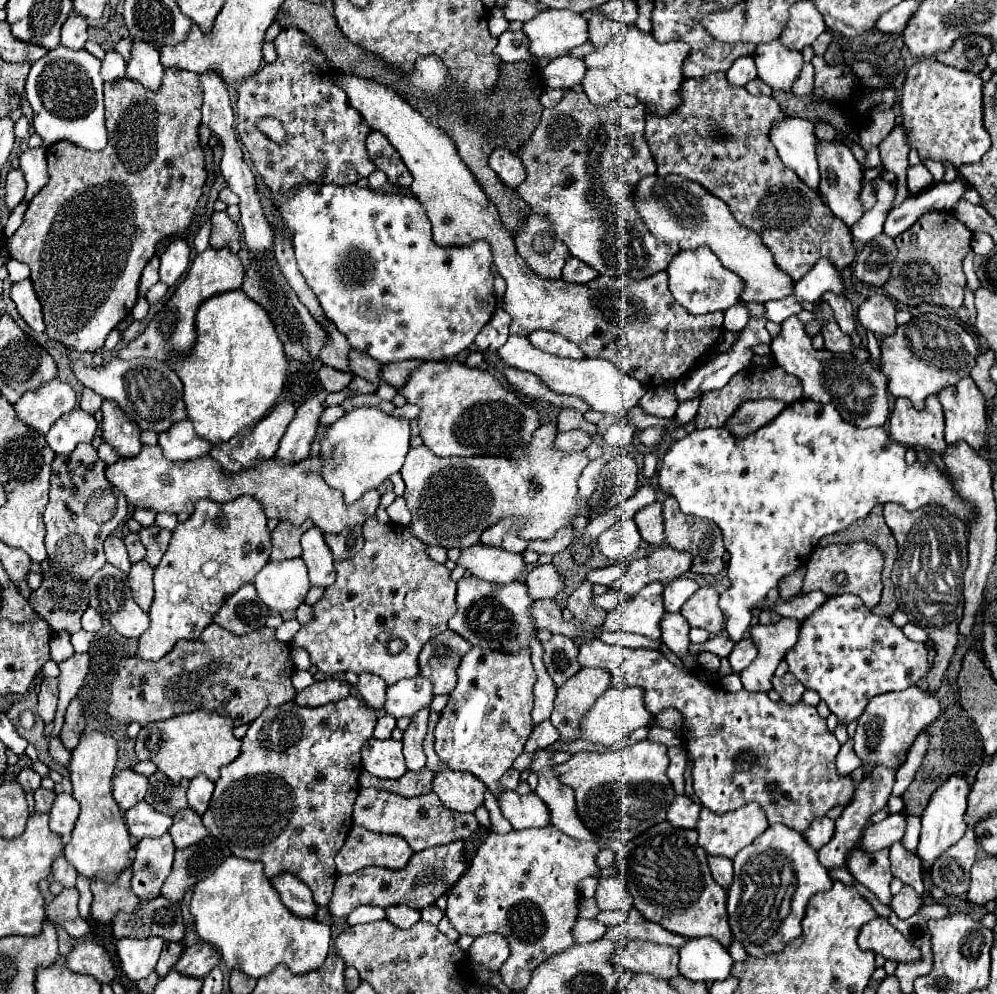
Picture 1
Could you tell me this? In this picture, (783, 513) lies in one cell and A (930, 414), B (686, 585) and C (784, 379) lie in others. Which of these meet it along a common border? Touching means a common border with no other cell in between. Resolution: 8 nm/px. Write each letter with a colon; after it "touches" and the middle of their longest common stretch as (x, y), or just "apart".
A: touches (895, 439)
B: apart
C: touches (711, 427)

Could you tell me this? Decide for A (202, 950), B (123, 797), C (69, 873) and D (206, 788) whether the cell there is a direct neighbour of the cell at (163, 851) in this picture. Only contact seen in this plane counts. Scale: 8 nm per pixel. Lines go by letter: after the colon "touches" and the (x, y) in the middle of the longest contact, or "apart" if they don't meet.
A: apart
B: apart
C: apart
D: apart

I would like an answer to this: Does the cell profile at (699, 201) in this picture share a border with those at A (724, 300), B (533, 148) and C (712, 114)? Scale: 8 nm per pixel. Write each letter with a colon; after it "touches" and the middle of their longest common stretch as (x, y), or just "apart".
A: touches (720, 263)
B: touches (642, 216)
C: touches (736, 219)

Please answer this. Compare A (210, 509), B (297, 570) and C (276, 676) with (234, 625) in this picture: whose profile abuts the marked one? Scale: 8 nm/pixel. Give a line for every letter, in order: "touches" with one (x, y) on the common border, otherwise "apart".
A: touches (230, 595)
B: touches (260, 598)
C: touches (235, 633)

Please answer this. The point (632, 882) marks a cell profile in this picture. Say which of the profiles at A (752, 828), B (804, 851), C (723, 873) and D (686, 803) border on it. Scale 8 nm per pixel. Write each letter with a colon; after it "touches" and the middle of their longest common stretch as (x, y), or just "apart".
A: touches (698, 842)
B: touches (727, 917)
C: touches (712, 876)
D: touches (678, 827)

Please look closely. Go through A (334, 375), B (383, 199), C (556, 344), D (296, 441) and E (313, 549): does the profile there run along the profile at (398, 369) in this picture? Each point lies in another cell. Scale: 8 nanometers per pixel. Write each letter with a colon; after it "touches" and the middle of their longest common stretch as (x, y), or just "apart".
A: apart
B: touches (401, 359)
C: apart
D: apart
E: apart

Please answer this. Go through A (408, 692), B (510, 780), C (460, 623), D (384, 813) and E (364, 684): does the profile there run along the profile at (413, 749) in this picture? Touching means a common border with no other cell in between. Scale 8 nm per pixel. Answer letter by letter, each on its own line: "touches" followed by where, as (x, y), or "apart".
A: touches (420, 709)
B: apart
C: apart
D: apart
E: apart

